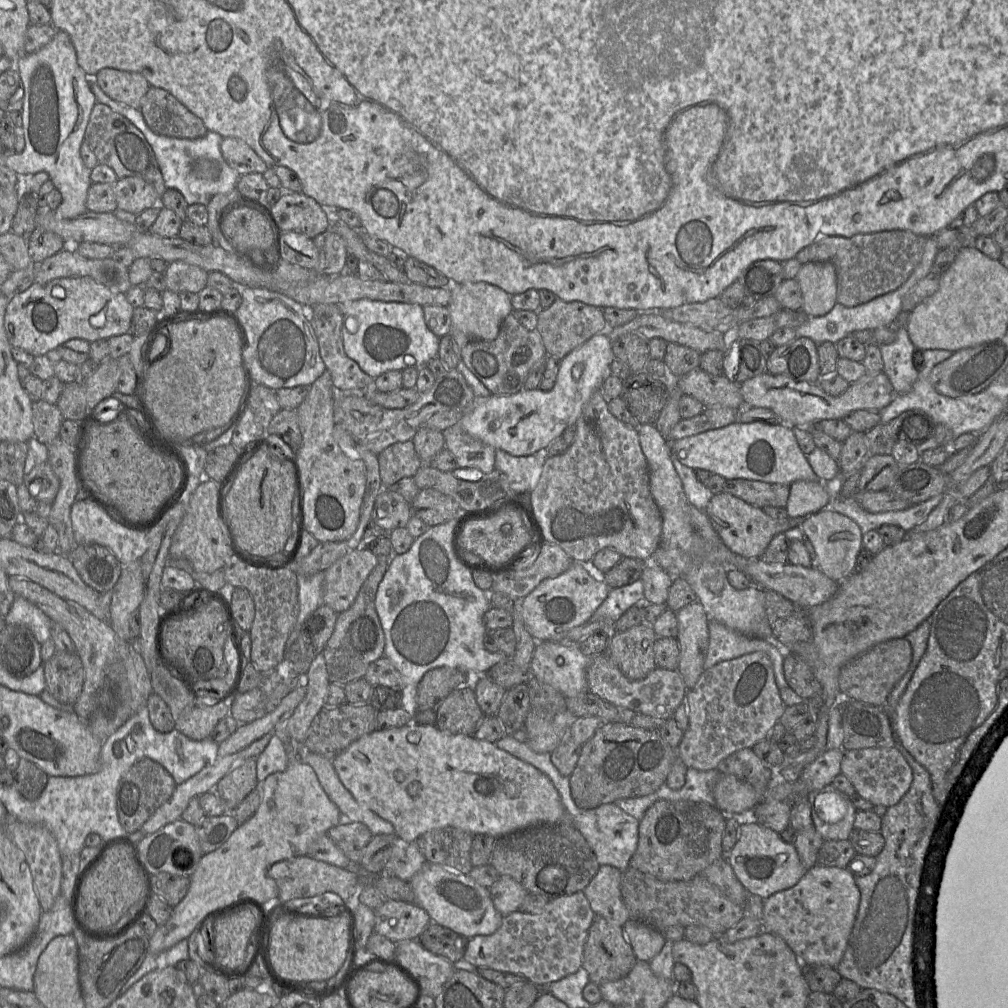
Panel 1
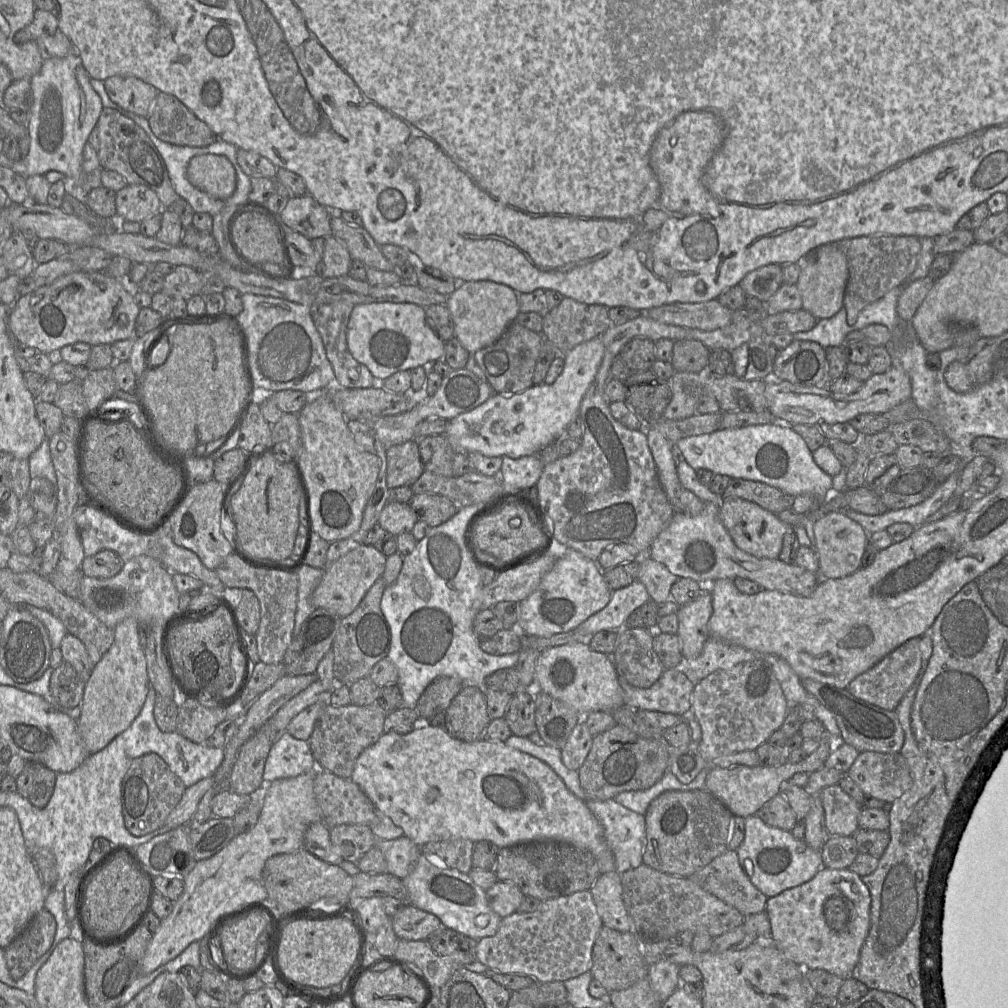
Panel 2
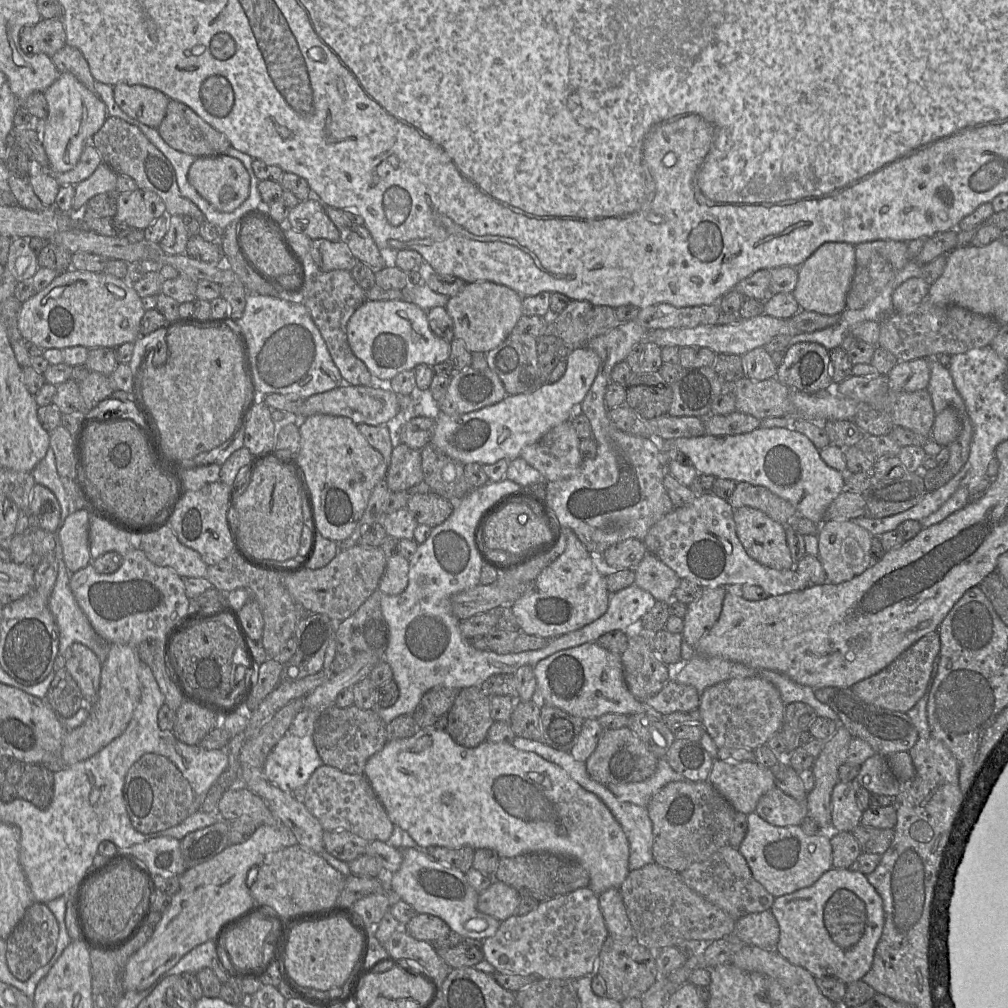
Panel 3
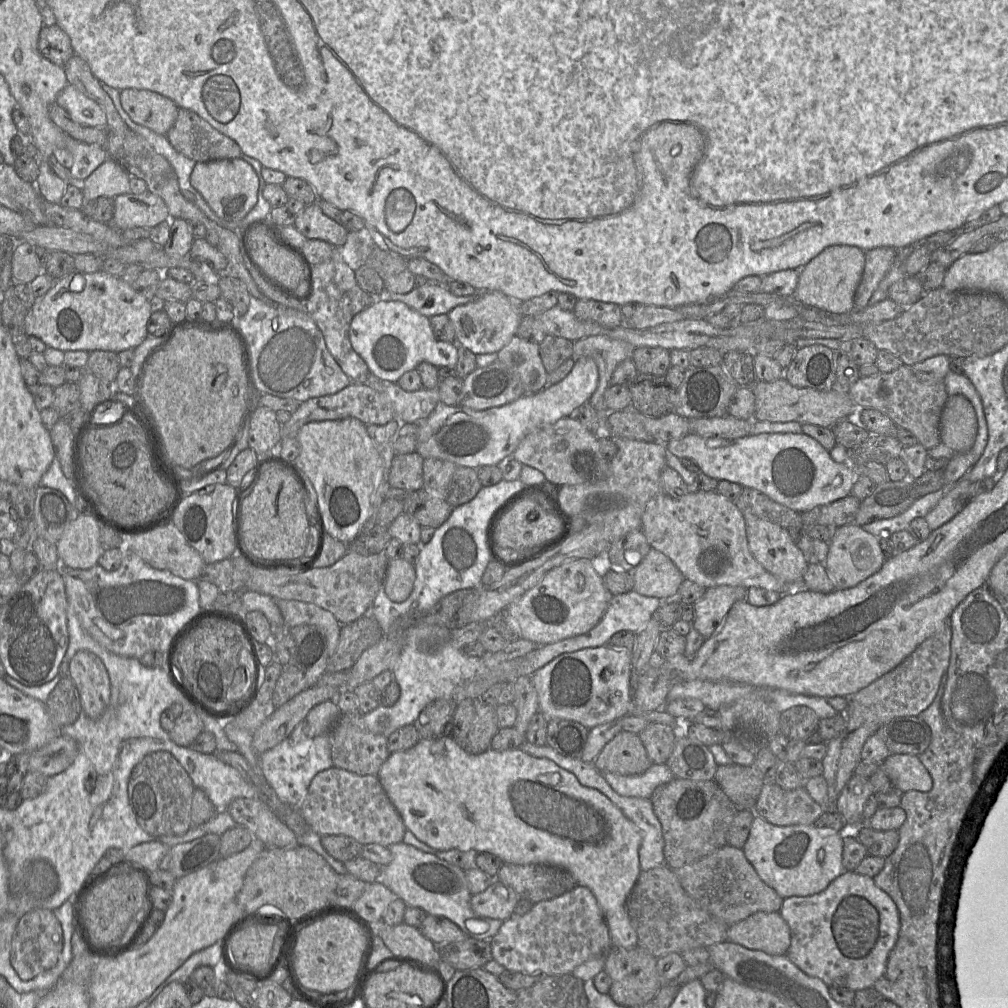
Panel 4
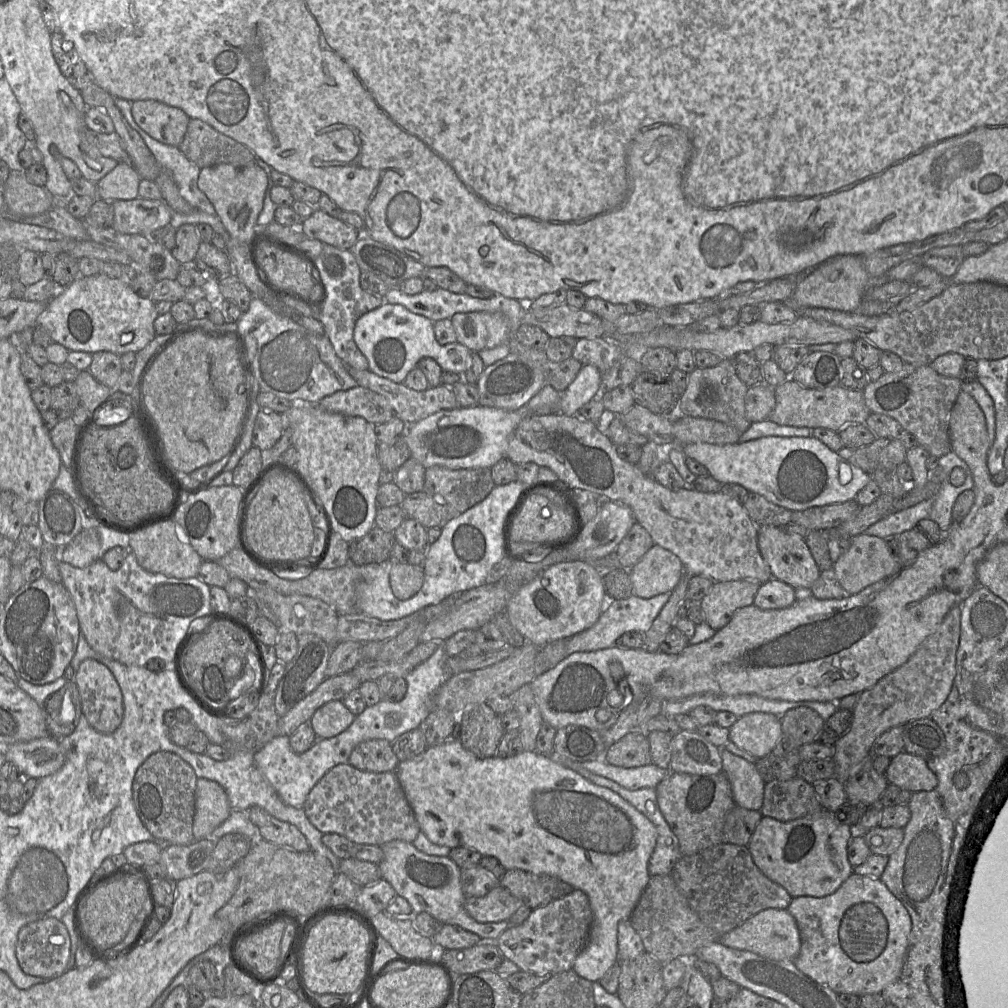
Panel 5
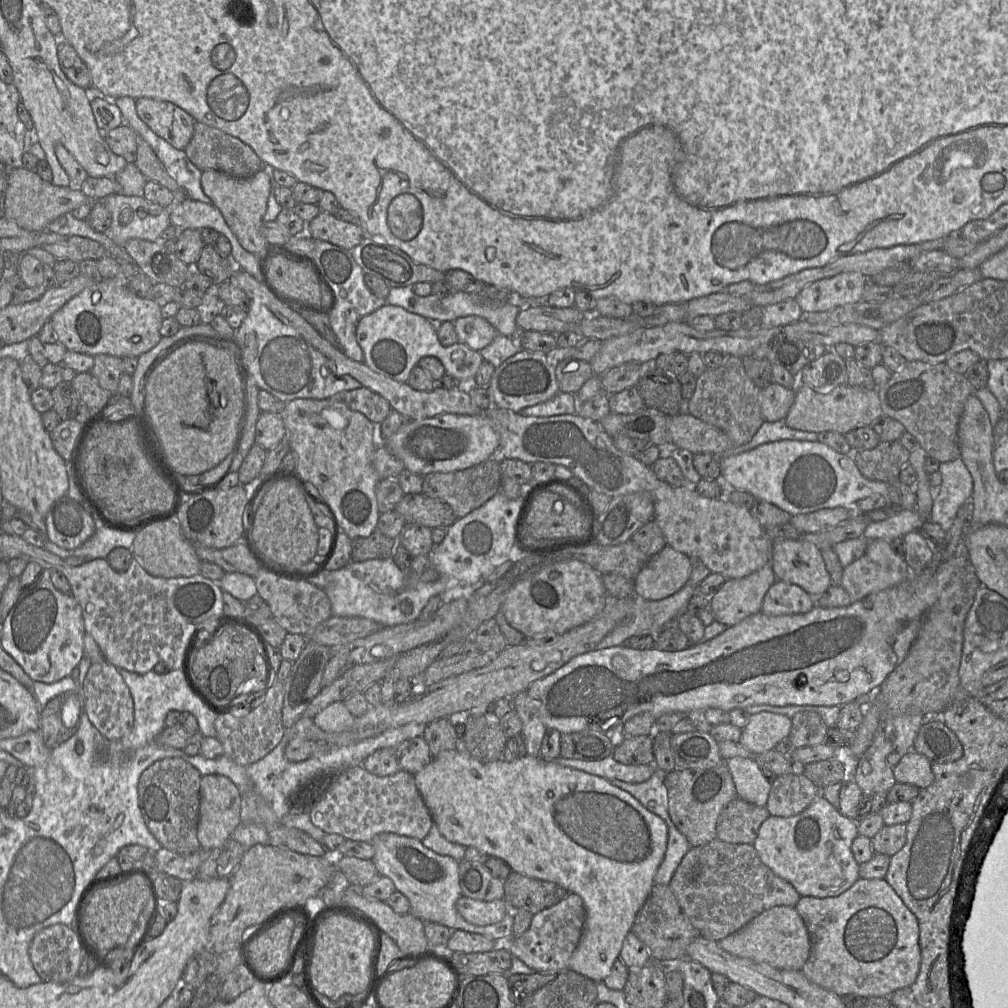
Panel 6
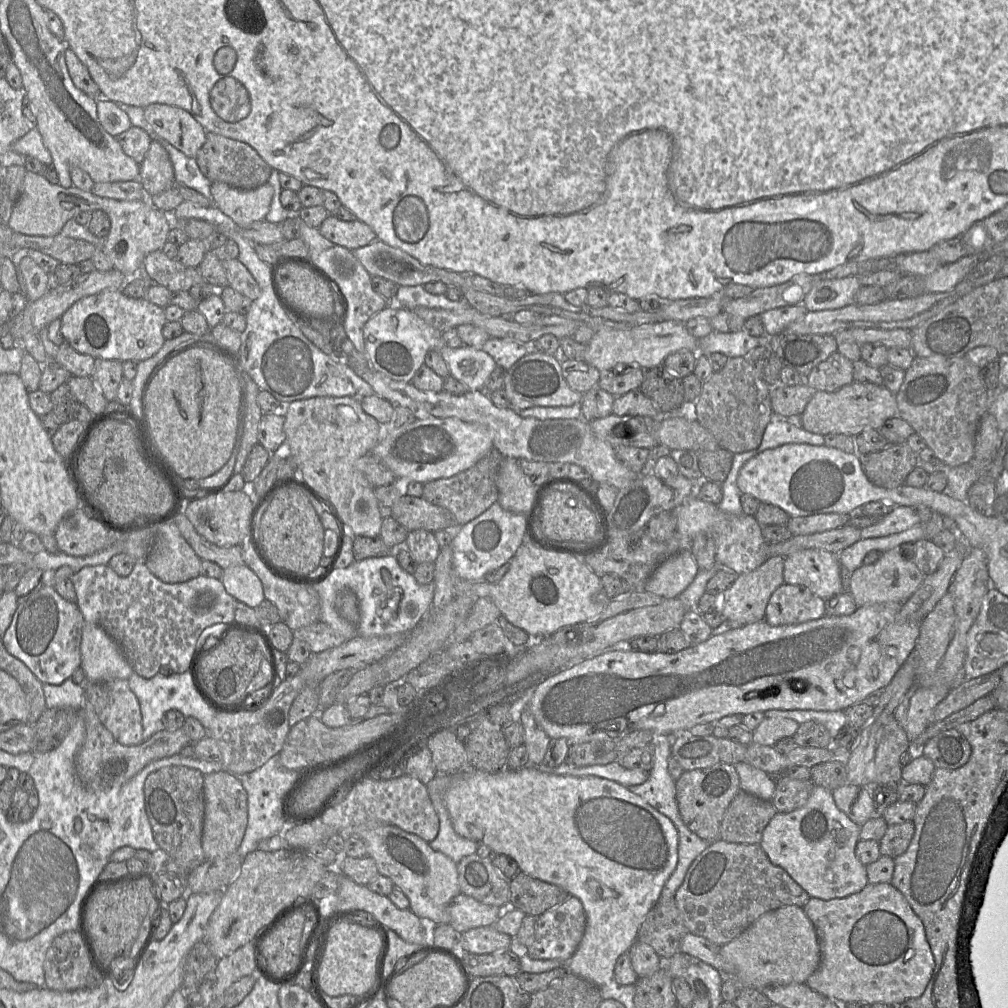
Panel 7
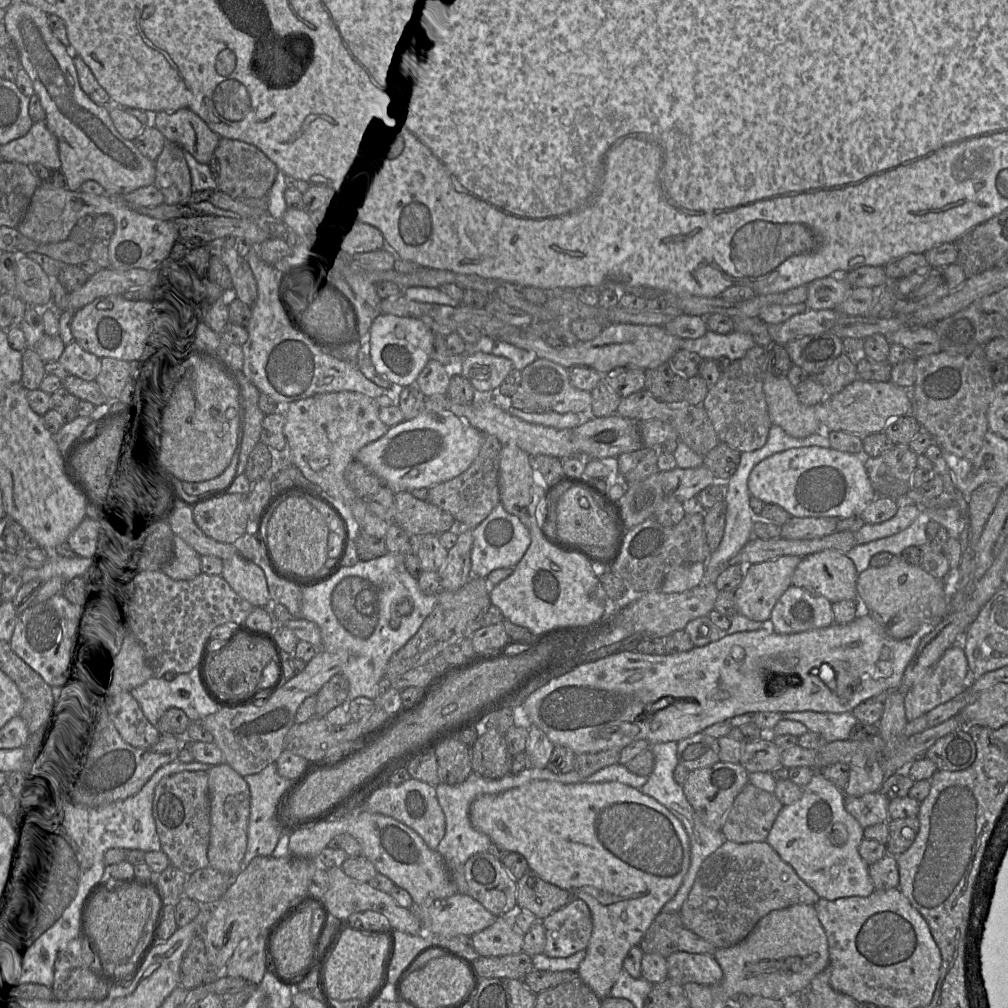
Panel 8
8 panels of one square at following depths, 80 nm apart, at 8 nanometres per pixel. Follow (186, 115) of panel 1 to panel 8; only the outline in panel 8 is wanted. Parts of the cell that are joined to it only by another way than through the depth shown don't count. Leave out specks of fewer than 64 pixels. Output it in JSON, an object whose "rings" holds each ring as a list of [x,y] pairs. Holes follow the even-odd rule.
{"rings":[[[220,138],[208,166],[217,183],[217,190],[237,200],[266,197],[278,173],[276,165],[258,148],[227,138]]]}

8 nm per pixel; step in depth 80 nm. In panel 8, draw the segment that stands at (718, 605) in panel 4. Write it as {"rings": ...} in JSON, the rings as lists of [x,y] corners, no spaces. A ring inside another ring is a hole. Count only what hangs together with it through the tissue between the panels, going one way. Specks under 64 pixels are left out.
{"rings":[[[781,556],[745,566],[743,581],[734,591],[737,613],[769,625],[772,609],[783,593],[792,585],[792,575],[801,559],[802,557],[799,556]]]}

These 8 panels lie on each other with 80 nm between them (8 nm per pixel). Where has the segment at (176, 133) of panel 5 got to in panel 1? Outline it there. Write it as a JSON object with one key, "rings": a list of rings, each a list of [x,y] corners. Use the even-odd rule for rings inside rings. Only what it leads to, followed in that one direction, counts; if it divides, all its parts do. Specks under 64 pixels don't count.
{"rings":[[[114,68],[101,69],[93,77],[93,82],[111,99],[138,109],[141,99],[151,87],[141,74]]]}

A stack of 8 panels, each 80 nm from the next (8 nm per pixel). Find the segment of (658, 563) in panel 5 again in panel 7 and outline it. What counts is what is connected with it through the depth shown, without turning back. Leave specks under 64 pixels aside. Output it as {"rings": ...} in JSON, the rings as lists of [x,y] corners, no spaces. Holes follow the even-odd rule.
{"rings":[[[680,551],[663,561],[644,585],[644,590],[664,598],[678,597],[695,579],[698,565],[689,551]]]}

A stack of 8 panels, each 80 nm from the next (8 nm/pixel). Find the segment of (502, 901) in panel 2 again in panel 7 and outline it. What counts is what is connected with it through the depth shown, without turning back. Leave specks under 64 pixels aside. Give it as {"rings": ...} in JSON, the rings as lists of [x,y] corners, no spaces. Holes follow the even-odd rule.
{"rings":[[[462,892],[449,903],[449,924],[458,932],[473,928],[490,926],[506,908],[483,904]]]}

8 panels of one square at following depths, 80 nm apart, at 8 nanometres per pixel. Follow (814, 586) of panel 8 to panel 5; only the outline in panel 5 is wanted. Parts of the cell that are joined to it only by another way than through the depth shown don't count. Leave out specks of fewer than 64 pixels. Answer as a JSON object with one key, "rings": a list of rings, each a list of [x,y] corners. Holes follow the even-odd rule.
{"rings":[[[772,525],[758,526],[758,546],[772,578],[792,586],[800,595],[809,591],[821,574],[805,539],[799,535],[788,534]]]}

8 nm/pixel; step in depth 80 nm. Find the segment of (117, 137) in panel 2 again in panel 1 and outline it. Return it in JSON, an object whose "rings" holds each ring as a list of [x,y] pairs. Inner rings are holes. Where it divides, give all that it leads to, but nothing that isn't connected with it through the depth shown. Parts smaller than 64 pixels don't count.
{"rings":[[[96,103],[91,111],[84,141],[88,143],[97,157],[98,163],[108,166],[118,179],[138,177],[156,190],[159,201],[167,187],[165,186],[155,153],[143,133],[126,117],[113,111],[105,104]]]}

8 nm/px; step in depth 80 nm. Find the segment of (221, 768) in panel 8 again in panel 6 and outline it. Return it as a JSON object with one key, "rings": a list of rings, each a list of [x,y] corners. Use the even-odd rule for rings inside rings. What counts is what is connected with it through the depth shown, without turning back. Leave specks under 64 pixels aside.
{"rings":[[[206,775],[200,782],[200,810],[197,837],[201,848],[212,851],[230,839],[242,822],[241,794],[237,786],[226,776]]]}

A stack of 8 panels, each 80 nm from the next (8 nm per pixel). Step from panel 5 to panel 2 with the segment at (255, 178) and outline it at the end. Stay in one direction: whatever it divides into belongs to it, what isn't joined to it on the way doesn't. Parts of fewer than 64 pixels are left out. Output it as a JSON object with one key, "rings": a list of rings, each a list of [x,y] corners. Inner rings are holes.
{"rings":[[[202,154],[190,159],[187,168],[189,182],[209,196],[225,200],[236,189],[236,171],[222,155]]]}

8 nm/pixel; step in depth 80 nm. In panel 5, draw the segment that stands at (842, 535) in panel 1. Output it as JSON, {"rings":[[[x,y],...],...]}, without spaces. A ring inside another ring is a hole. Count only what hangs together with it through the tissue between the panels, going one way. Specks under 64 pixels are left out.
{"rings":[[[863,533],[850,538],[848,548],[833,563],[832,570],[845,592],[853,595],[874,583],[895,575],[902,567],[900,561],[890,553],[886,540]]]}

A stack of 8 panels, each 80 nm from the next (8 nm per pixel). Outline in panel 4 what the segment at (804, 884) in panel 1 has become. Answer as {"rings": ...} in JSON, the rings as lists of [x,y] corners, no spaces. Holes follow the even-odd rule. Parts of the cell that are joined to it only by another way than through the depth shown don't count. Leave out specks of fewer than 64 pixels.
{"rings":[[[845,871],[835,878],[826,889],[817,894],[784,898],[779,913],[787,922],[791,931],[791,943],[786,952],[786,956],[791,962],[806,974],[821,979],[827,986],[841,986],[853,992],[872,988],[875,982],[884,975],[889,954],[897,942],[900,931],[899,912],[893,900],[888,894],[876,886],[872,877],[857,874],[855,871]]]}

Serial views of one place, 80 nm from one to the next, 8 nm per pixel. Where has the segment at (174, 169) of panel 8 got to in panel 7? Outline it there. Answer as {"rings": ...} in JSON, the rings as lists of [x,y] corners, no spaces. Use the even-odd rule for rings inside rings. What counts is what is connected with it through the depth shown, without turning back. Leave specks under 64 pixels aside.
{"rings":[[[152,141],[150,148],[140,163],[138,180],[147,197],[159,194],[173,187],[174,169],[165,148],[157,141]]]}

